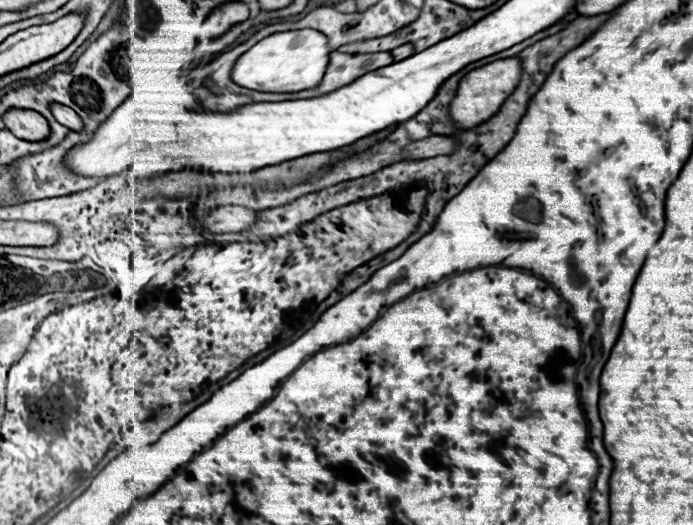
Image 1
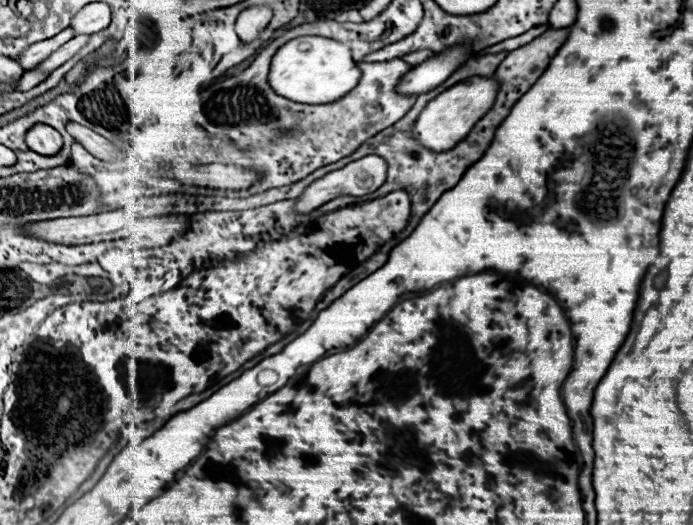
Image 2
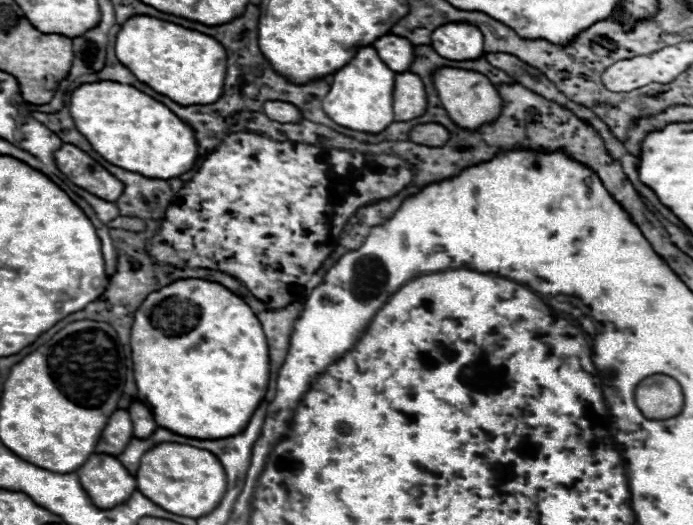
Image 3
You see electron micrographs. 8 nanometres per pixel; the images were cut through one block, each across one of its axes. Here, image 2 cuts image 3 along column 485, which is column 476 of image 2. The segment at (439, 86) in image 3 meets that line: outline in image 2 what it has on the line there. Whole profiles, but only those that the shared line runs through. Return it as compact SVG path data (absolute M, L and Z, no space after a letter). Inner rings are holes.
M472 76L472 78L466 78L464 82L454 84L452 88L436 96L422 110L420 118L412 126L414 138L430 150L450 150L450 146L456 146L458 142L462 142L462 138L466 138L466 134L470 134L470 130L476 126L478 118L482 118L482 114L486 114L486 110L494 106L496 92L498 92L498 82L494 82L490 76L488 78Z

